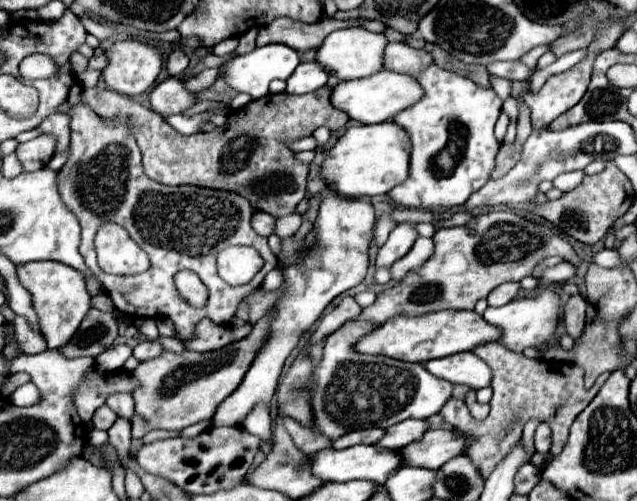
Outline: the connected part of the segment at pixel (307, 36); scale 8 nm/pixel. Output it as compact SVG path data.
M278 17L270 25L262 27L258 33L258 45L270 45L270 43L284 43L290 45L292 49L308 51L308 49L318 49L322 41L336 29L346 29L346 27L358 27L368 19L348 19L348 21L338 21L334 17L324 17L312 25L290 19L290 17Z

